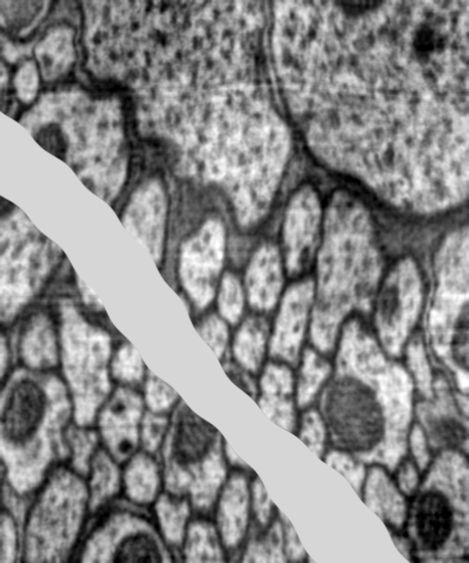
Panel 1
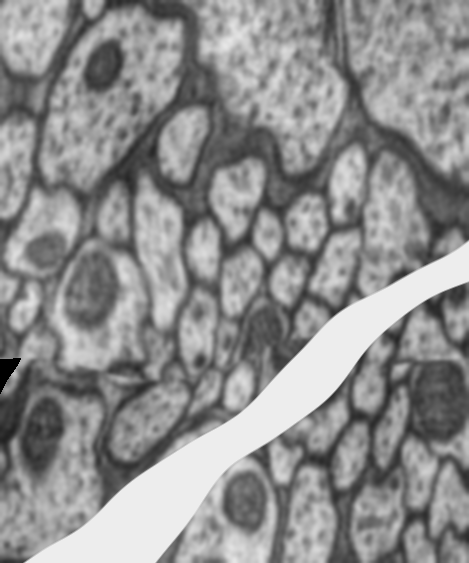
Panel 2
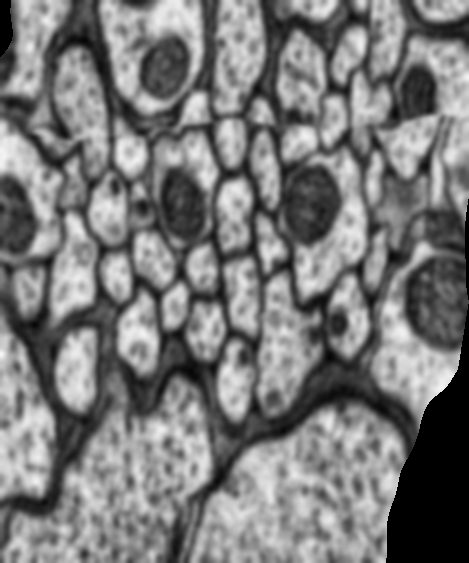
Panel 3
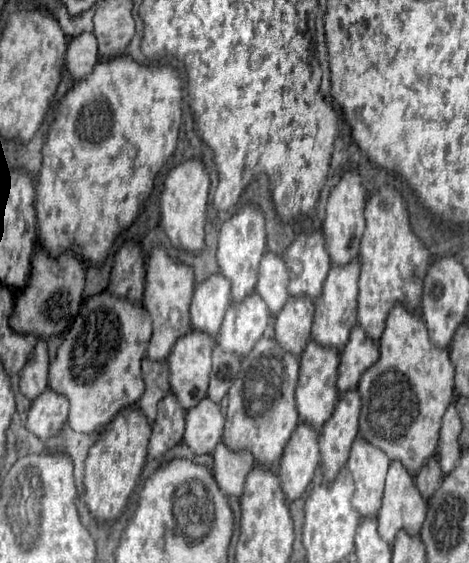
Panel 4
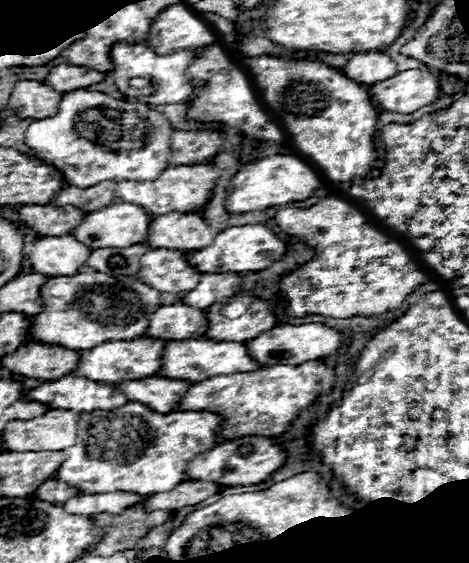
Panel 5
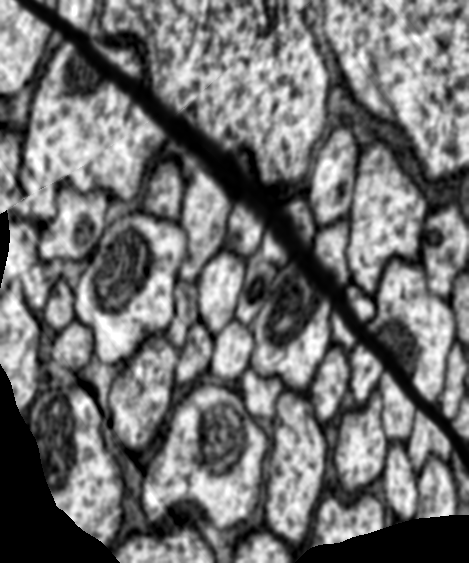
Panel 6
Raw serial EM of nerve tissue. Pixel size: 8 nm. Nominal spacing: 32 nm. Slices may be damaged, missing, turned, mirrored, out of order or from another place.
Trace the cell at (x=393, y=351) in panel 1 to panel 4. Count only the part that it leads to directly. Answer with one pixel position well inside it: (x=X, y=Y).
(x=447, y=289)

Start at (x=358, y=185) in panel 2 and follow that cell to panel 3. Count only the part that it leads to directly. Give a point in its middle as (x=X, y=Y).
(x=236, y=374)

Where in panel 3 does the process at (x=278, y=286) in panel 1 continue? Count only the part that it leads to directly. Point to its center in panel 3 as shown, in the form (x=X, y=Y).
(x=205, y=333)

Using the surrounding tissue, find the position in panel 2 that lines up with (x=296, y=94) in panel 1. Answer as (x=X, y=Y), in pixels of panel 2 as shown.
(x=359, y=49)

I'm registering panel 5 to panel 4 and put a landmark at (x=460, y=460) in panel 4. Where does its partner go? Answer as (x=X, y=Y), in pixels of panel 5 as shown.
(x=81, y=517)

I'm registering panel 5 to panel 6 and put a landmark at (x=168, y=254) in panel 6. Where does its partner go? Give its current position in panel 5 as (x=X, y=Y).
(x=137, y=167)

